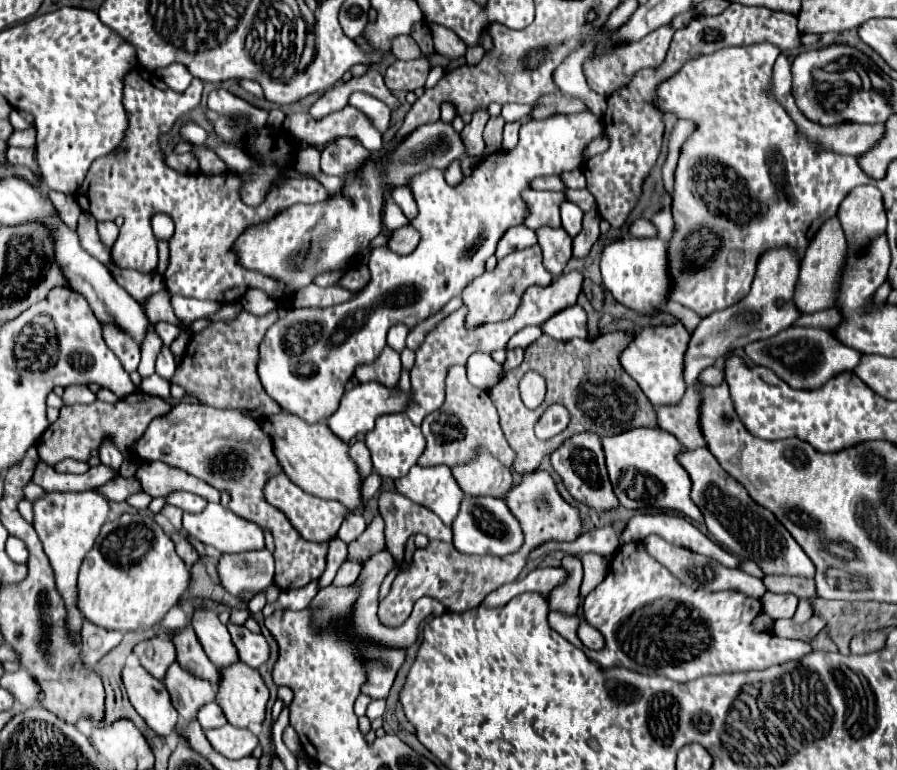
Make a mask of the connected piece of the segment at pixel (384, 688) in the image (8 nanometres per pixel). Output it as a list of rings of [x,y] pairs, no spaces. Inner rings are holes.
[[[366,649],[368,657],[368,681],[362,685],[362,693],[370,695],[372,699],[386,699],[388,691],[394,683],[396,671],[404,663],[404,651],[402,649]]]

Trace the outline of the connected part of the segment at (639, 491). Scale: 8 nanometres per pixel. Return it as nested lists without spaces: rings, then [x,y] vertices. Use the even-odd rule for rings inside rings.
[[[630,429],[626,433],[620,433],[616,437],[604,437],[602,439],[604,453],[606,453],[606,467],[608,475],[614,487],[614,493],[620,501],[622,507],[626,509],[670,509],[670,511],[680,511],[684,517],[690,517],[692,521],[704,525],[702,521],[702,511],[698,511],[698,505],[690,499],[690,477],[682,463],[678,463],[678,455],[682,453],[682,443],[678,439],[662,429]]]

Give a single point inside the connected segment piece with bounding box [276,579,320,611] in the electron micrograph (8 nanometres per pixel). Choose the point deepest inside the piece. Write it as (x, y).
(295, 600)

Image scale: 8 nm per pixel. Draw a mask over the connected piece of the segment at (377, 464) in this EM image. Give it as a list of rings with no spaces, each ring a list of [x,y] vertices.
[[[392,413],[376,419],[376,427],[366,435],[366,447],[372,453],[374,471],[382,477],[398,479],[398,477],[404,477],[412,465],[416,465],[418,457],[426,449],[426,443],[420,427],[410,423],[410,419],[404,413]]]

